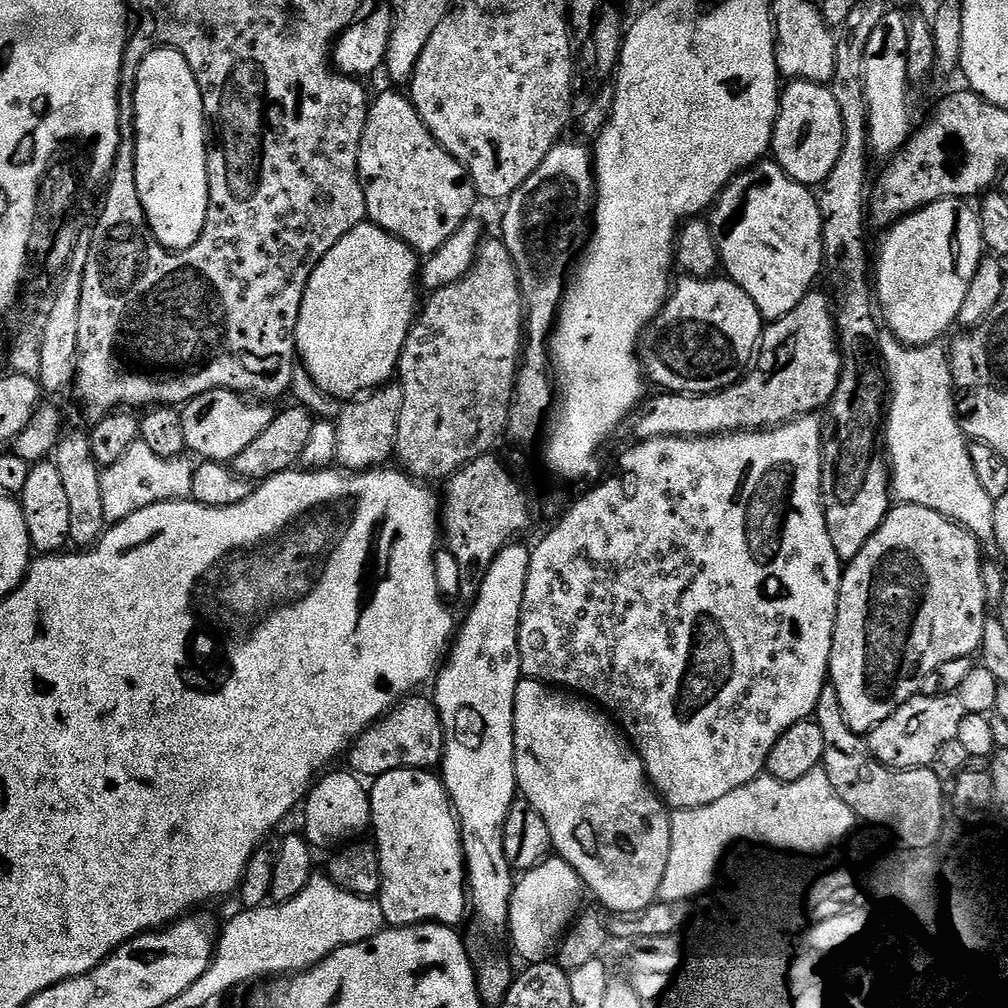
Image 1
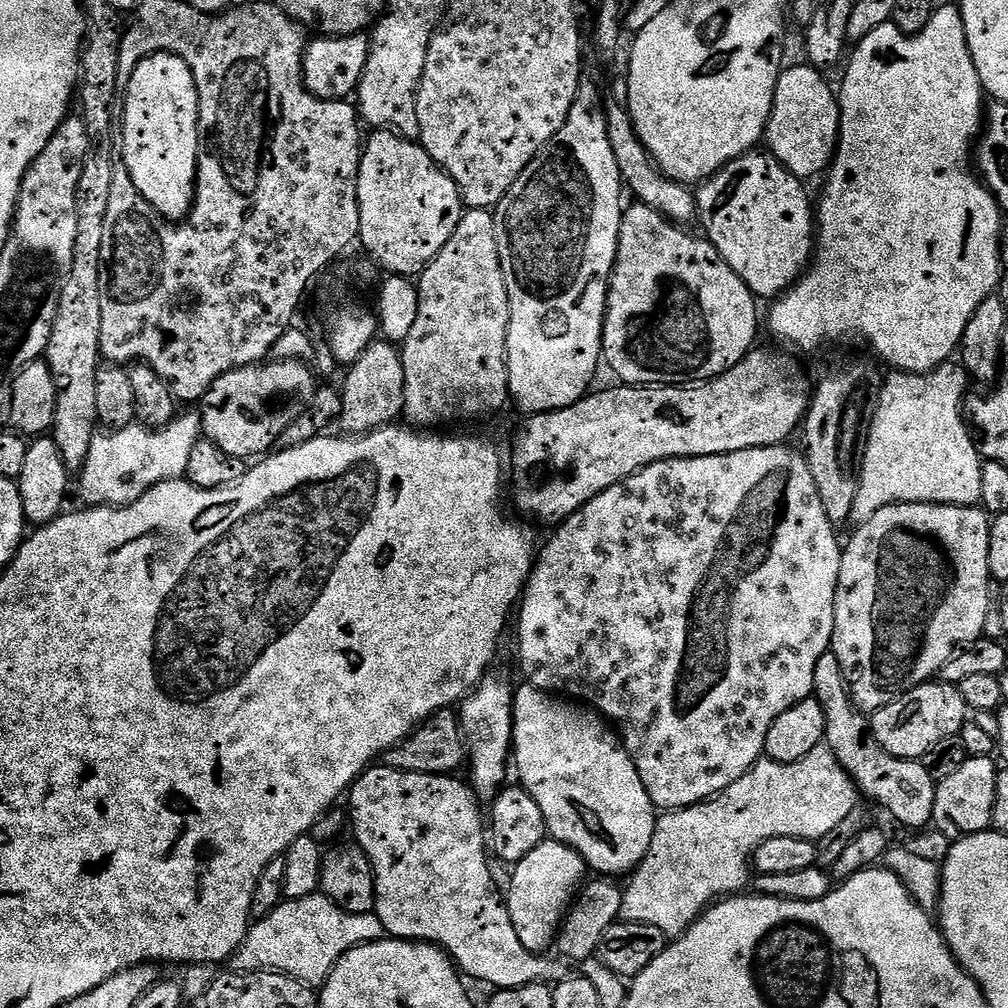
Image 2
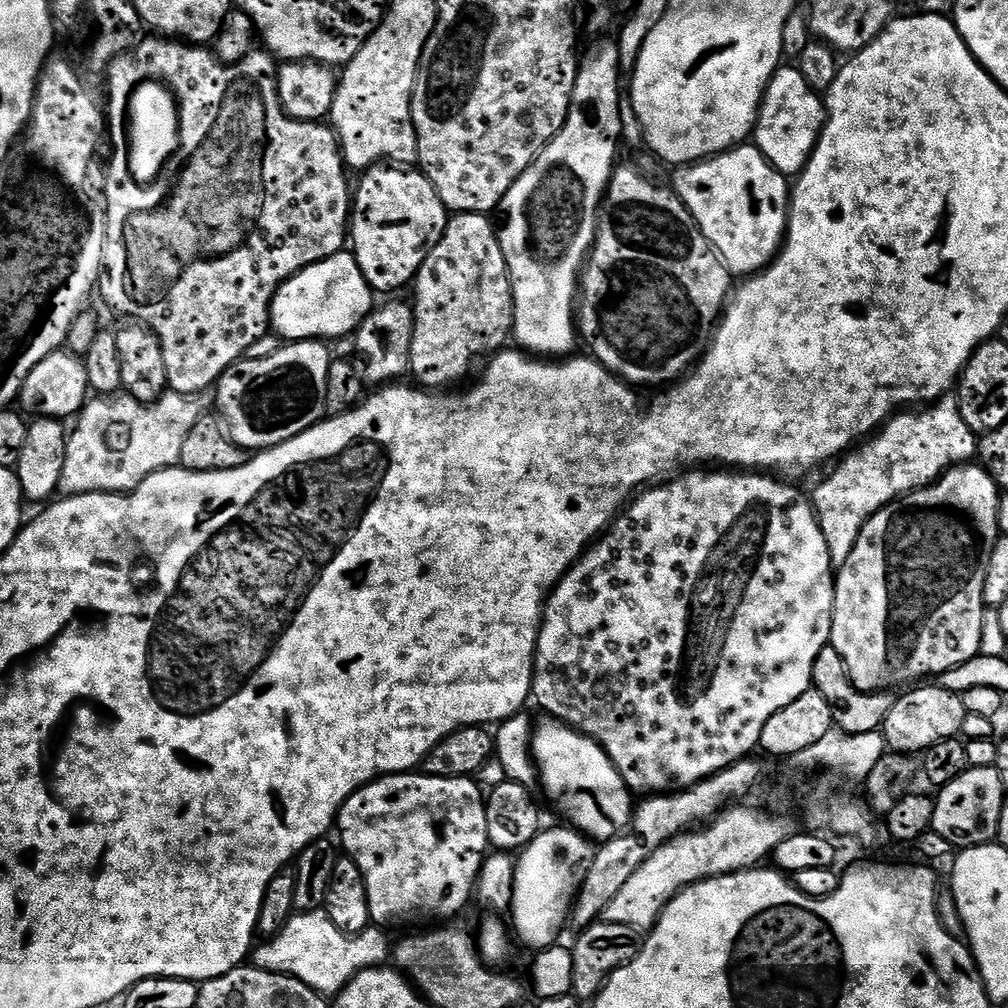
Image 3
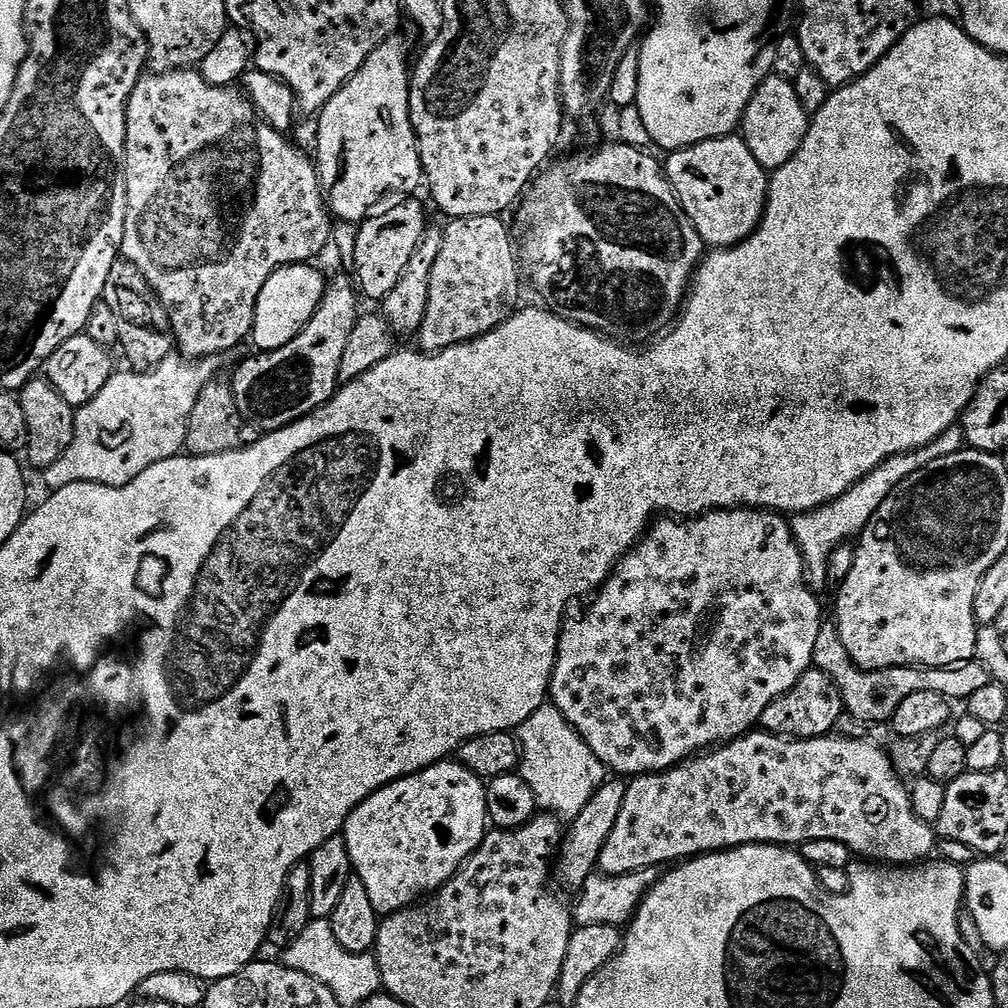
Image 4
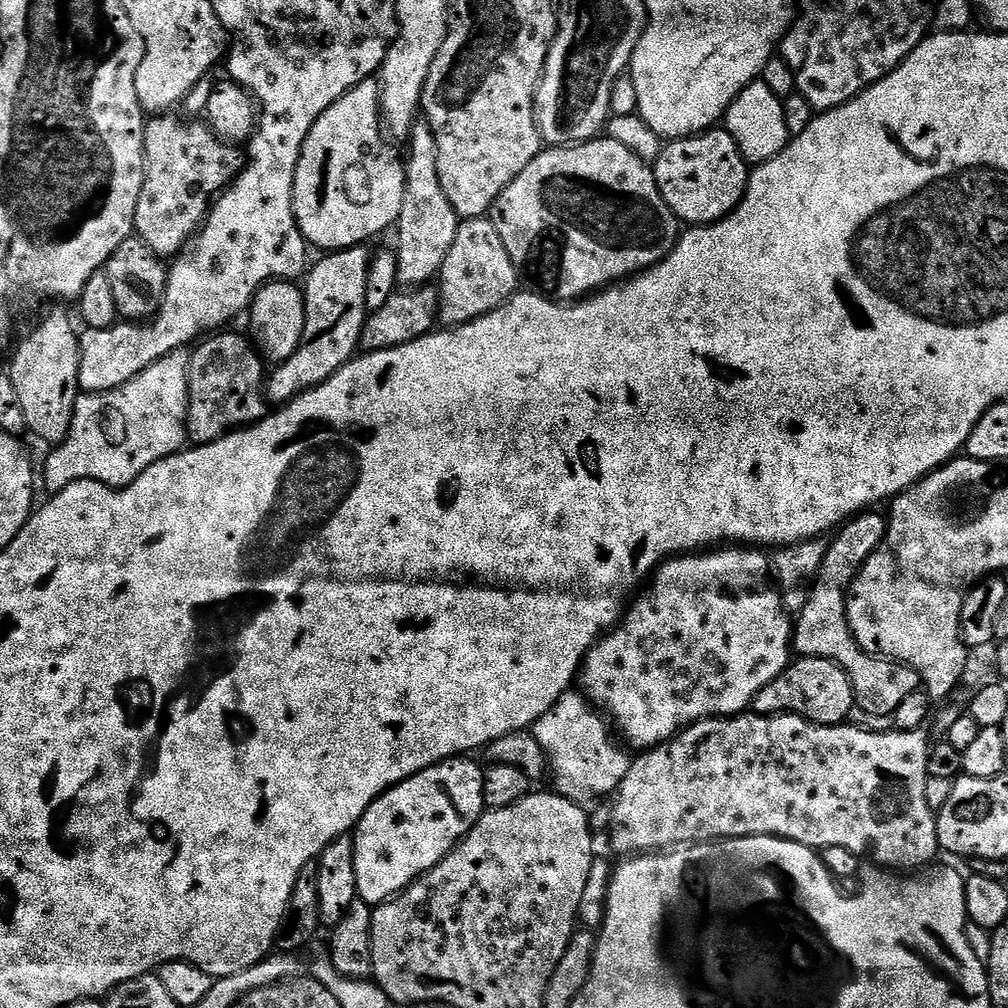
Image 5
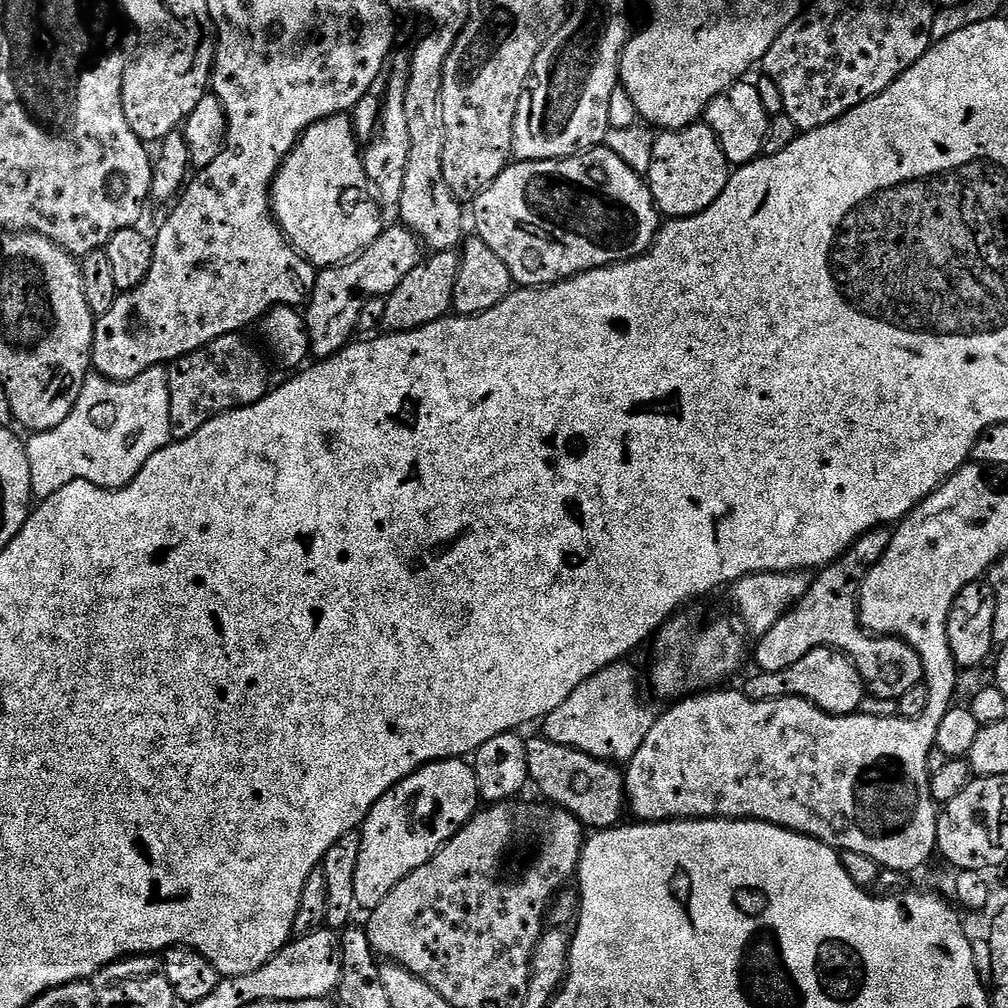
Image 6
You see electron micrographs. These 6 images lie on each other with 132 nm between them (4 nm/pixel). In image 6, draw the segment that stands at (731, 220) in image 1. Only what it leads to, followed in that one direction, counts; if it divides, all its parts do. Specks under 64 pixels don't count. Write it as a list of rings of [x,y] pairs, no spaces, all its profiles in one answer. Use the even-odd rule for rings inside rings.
[[[697,122],[689,128],[664,130],[654,142],[654,158],[646,177],[656,206],[665,217],[693,216],[706,210],[726,190],[730,165],[714,130]]]

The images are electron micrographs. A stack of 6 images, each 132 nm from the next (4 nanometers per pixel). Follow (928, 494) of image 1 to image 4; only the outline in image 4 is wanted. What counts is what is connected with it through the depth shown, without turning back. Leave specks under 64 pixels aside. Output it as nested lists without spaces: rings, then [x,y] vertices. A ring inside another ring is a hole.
[[[950,427],[925,448],[920,448],[917,452],[907,452],[901,456],[892,456],[886,462],[882,462],[874,470],[870,470],[870,474],[866,474],[854,486],[850,486],[846,494],[834,498],[829,504],[823,504],[821,508],[815,508],[813,512],[795,513],[790,520],[792,537],[795,538],[798,550],[802,554],[804,577],[809,588],[817,594],[823,594],[830,587],[828,559],[832,551],[840,544],[855,541],[870,522],[870,518],[874,518],[878,506],[886,502],[886,498],[902,481],[910,478],[910,474],[925,468],[930,462],[946,454],[954,454],[963,447],[965,447],[963,428]]]

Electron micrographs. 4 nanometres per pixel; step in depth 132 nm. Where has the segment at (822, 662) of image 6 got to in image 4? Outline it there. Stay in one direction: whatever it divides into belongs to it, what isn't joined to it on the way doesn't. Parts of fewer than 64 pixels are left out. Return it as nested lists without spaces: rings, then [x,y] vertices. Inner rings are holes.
[[[813,666],[798,678],[798,682],[794,682],[794,686],[790,686],[790,690],[786,690],[786,694],[774,698],[774,702],[762,710],[759,727],[775,736],[794,740],[818,739],[829,735],[843,715],[844,703],[842,694],[838,694],[838,686],[834,686],[830,674]]]

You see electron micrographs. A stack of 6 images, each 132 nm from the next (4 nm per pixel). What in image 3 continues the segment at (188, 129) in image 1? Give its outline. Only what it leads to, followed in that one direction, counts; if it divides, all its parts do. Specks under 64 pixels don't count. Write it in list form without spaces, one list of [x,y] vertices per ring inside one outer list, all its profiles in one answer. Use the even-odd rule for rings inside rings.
[[[159,81],[139,84],[129,100],[129,155],[131,174],[140,183],[152,183],[179,151],[179,105],[170,88]]]

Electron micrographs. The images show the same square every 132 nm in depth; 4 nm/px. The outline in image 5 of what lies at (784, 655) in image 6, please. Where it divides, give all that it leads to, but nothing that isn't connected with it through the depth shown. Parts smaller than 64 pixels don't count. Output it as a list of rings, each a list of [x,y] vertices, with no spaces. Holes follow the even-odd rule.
[[[865,510],[851,517],[828,540],[828,549],[822,558],[816,581],[812,583],[810,598],[795,617],[792,647],[797,657],[826,658],[842,666],[854,686],[857,708],[866,710],[866,714],[895,716],[902,701],[921,687],[919,674],[909,664],[890,660],[887,656],[871,656],[862,650],[848,625],[848,594],[852,591],[852,582],[870,554],[880,548],[887,529],[888,517],[883,511]]]

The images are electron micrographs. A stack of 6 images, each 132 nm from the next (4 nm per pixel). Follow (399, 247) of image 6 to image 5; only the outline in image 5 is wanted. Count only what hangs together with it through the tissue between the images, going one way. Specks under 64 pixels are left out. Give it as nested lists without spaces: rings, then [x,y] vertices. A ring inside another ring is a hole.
[[[364,246],[342,248],[339,252],[321,255],[321,260],[311,265],[302,284],[304,338],[296,353],[289,360],[277,363],[266,380],[266,396],[271,403],[273,400],[273,405],[283,406],[311,388],[325,384],[343,364],[357,355],[364,321],[370,312],[366,306],[366,278],[370,263],[368,250]]]

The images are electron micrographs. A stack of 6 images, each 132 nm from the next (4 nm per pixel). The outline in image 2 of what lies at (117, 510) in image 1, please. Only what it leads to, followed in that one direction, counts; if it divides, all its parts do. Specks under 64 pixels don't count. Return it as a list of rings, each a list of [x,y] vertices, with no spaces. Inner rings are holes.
[[[192,410],[177,415],[164,428],[146,428],[139,422],[127,424],[125,428],[105,431],[97,435],[92,444],[90,454],[79,473],[80,496],[88,506],[127,506],[142,498],[151,488],[167,480],[179,480],[186,477],[186,465],[190,462],[190,454],[194,446],[202,439],[199,411]]]

